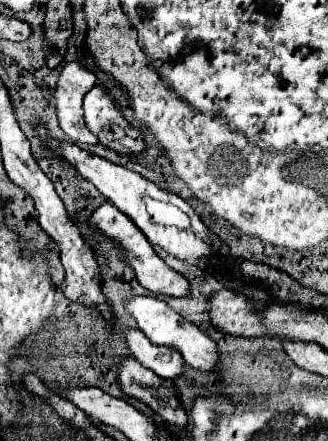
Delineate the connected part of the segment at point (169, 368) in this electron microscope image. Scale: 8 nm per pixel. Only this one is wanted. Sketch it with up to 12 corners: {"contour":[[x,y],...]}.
{"contour":[[140,330],[126,342],[132,356],[166,380],[184,374],[176,348],[156,346]]}

